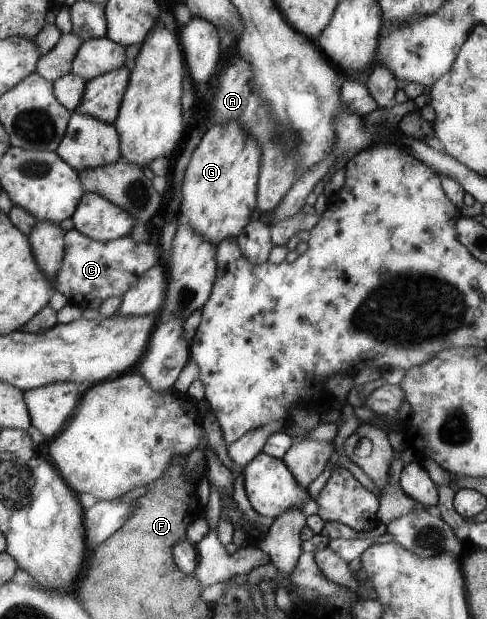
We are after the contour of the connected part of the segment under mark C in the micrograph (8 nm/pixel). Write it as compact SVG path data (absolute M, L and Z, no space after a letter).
M73 228L65 233L64 258L51 279L51 285L67 302L84 307L93 299L123 296L143 277L143 271L147 273L151 269L151 265L155 266L155 245L146 239L133 243L127 235L109 242L99 242Z

